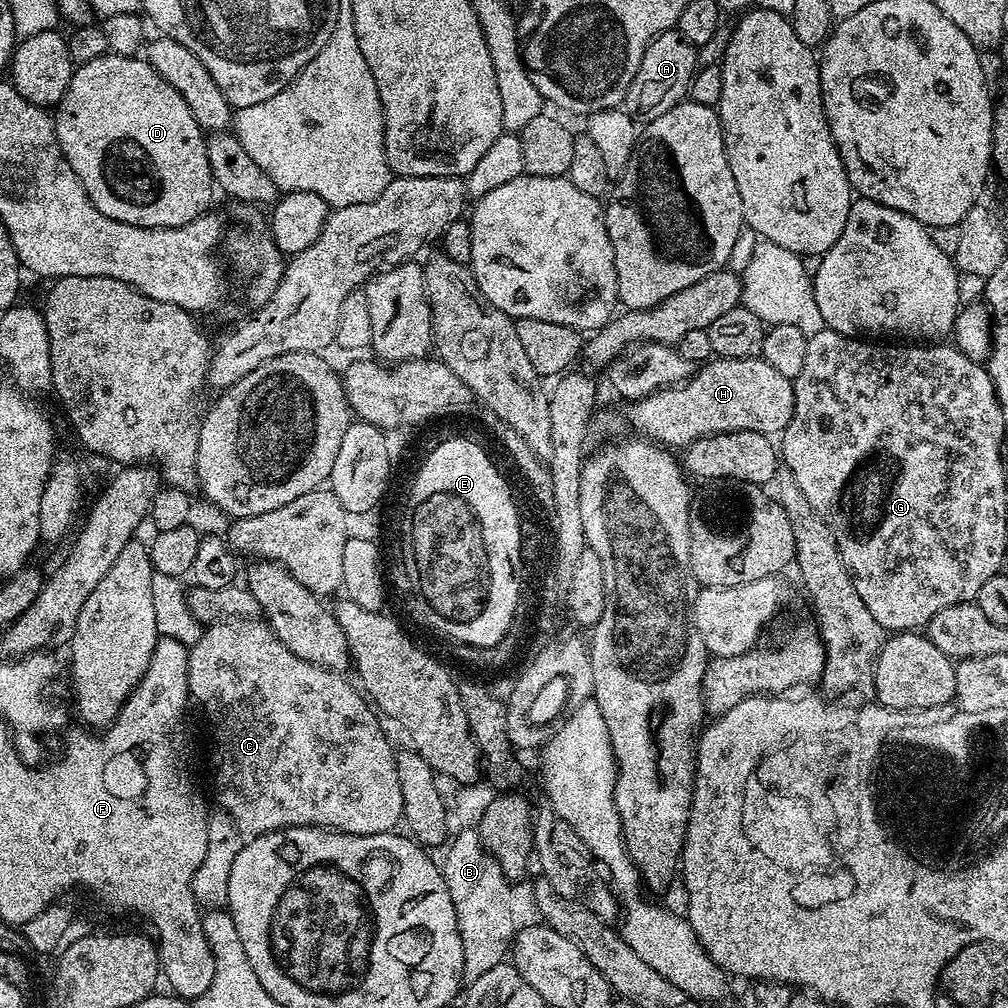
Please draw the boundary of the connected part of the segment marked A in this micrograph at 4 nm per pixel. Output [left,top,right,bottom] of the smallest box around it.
[623,32,698,122]

